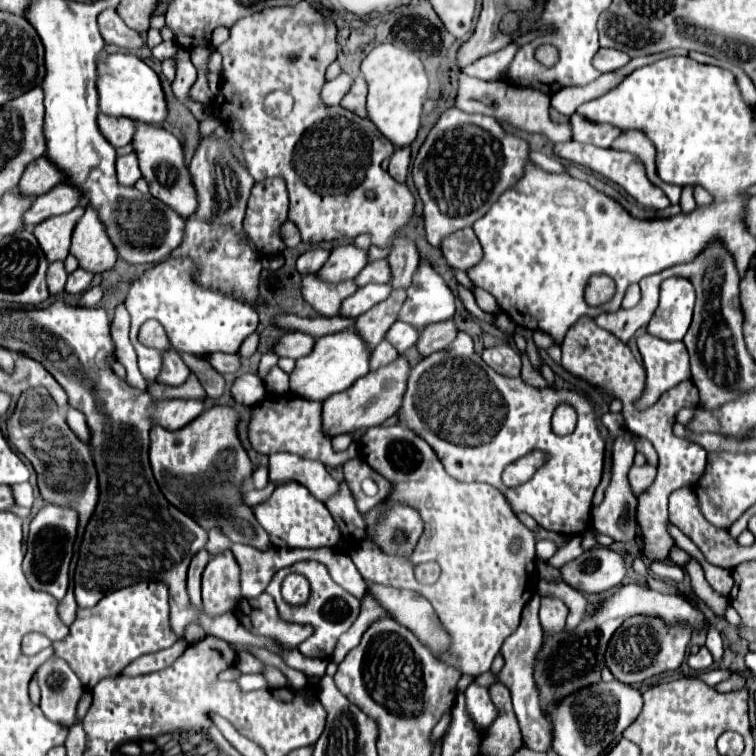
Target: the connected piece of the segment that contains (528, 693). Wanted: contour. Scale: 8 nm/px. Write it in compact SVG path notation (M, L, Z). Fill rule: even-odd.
M534 594L532 600L528 600L528 604L522 610L522 620L520 620L518 630L512 636L508 636L500 648L500 654L504 656L504 668L498 674L498 680L504 682L512 694L514 714L520 724L524 748L532 748L536 752L546 752L546 748L550 746L550 740L552 740L552 726L550 726L548 718L540 712L538 688L536 688L536 680L534 680L534 662L536 662L538 650L544 642L544 632L542 632L540 620L538 620L538 608L540 608L540 594Z

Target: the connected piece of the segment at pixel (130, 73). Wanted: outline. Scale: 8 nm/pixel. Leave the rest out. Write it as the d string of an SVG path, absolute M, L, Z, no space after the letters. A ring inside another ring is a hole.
M108 54L98 62L98 96L100 112L108 116L126 116L148 124L160 124L168 116L158 74L134 54Z

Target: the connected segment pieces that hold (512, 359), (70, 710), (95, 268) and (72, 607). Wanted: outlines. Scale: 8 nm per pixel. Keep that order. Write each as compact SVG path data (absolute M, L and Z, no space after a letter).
M502 344L502 346L494 346L494 348L486 348L482 352L482 360L492 368L496 370L498 374L502 376L520 376L520 368L522 368L522 362L520 362L520 356L508 346L508 344Z
M52 656L38 668L36 680L42 690L40 708L46 718L62 726L74 726L76 696L82 696L84 688L72 668L62 658Z
M86 208L84 216L74 228L70 254L76 256L80 268L92 274L102 274L110 270L118 258L112 242L104 232L104 226L100 226L100 218L92 208Z
M68 590L68 594L64 596L64 600L58 602L58 616L60 616L60 620L66 626L70 626L72 620L76 618L76 610L78 610L78 606L76 606L76 600L74 600L74 592Z

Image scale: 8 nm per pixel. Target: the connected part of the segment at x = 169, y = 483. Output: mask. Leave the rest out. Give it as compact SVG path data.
M212 406L182 430L170 432L154 426L150 432L152 472L162 494L184 514L192 516L204 530L218 528L232 542L268 550L270 538L266 530L258 524L252 508L242 500L254 466L238 440L236 424L238 414L234 408Z

